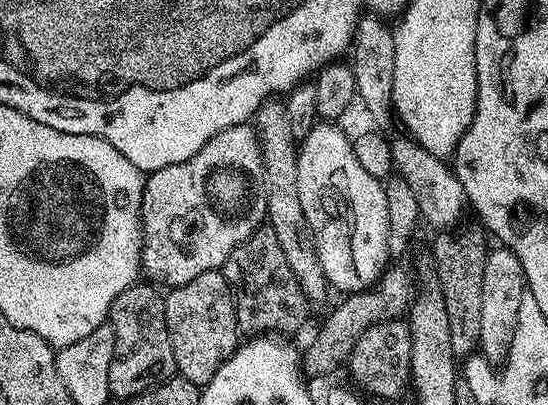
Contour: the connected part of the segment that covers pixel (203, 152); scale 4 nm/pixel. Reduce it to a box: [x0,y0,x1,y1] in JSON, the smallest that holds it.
[142,123,266,289]

